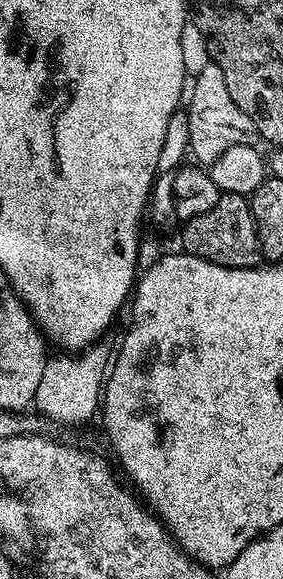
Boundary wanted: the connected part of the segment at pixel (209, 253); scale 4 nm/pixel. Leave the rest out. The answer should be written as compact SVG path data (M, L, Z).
M224 193L211 211L195 215L180 226L181 245L186 254L232 269L251 269L262 264L261 244L253 222L249 197L243 194Z

